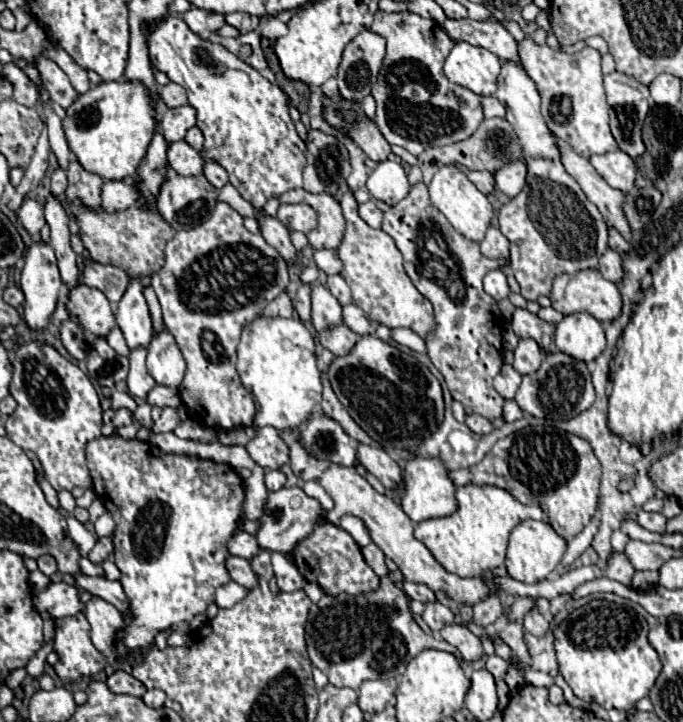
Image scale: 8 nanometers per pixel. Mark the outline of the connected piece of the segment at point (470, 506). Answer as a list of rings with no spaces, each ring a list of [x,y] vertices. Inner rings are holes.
[[[460,486],[456,490],[458,510],[448,518],[434,518],[414,526],[414,536],[424,542],[432,556],[452,574],[478,576],[504,564],[508,536],[522,520],[546,521],[540,506],[524,506],[512,494],[496,486]]]

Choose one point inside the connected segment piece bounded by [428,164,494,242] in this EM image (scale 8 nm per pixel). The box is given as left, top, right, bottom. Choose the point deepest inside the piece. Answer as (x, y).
(465, 207)

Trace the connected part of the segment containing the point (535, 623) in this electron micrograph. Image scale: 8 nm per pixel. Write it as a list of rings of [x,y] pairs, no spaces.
[[[534,608],[524,616],[524,628],[526,628],[526,632],[530,632],[534,636],[544,636],[550,628],[550,622],[544,620],[544,616]]]

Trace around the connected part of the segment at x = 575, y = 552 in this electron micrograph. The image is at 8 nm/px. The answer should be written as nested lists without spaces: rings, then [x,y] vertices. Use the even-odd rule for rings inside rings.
[[[594,516],[592,522],[590,522],[578,536],[574,536],[574,538],[568,542],[566,554],[564,554],[564,558],[562,558],[560,564],[562,564],[562,566],[570,566],[570,564],[590,546],[590,542],[592,542],[596,530],[598,530],[598,516]]]

